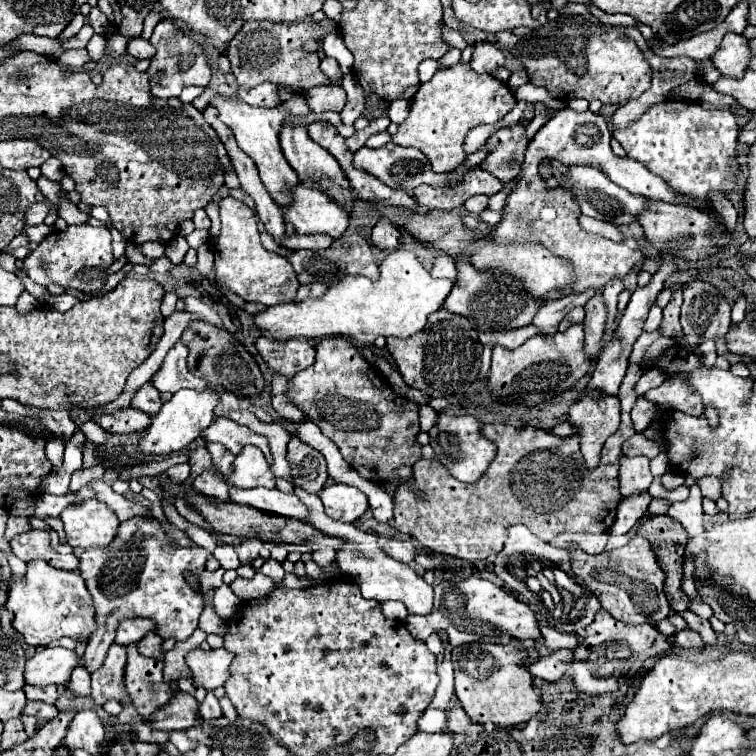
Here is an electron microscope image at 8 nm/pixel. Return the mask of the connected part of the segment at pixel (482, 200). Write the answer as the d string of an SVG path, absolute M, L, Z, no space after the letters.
M474 195L466 200L464 207L470 213L476 215L484 211L488 206L488 197L486 195Z

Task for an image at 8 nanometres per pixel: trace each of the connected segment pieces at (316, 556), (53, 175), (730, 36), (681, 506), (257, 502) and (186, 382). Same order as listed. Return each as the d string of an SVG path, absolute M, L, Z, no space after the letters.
M320 549L312 552L312 559L320 565L320 567L330 567L334 563L336 557L335 551L332 549Z
M50 157L40 169L42 169L42 175L52 179L52 181L60 181L64 177L64 169L56 157Z
M726 33L722 45L712 57L712 63L716 69L720 69L726 77L742 77L748 69L750 61L750 45L744 35L738 33Z
M692 485L690 487L690 499L684 501L684 503L674 503L670 507L668 515L678 519L690 537L702 532L704 530L704 511L702 511L700 487Z
M230 487L230 497L238 505L248 505L264 513L282 515L298 521L308 519L308 507L294 495L294 493L282 493L278 489L238 489Z
M176 341L176 345L168 351L162 367L152 377L152 385L158 391L176 393L180 389L210 389L200 377L188 373L184 359L188 357L188 347L182 341Z

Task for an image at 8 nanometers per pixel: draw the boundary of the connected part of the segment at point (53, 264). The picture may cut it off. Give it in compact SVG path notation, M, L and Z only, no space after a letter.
M70 225L66 231L52 231L26 259L24 259L24 271L32 281L38 285L48 287L50 283L58 283L62 287L78 289L82 293L96 293L102 289L102 285L108 279L108 267L112 265L112 237L106 227L92 227L92 225Z

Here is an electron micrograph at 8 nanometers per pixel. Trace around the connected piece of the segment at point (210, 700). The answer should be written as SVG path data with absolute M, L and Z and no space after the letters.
M208 693L204 703L200 705L200 717L204 719L216 719L216 717L222 717L222 707L218 703L218 699L214 697L214 693Z

